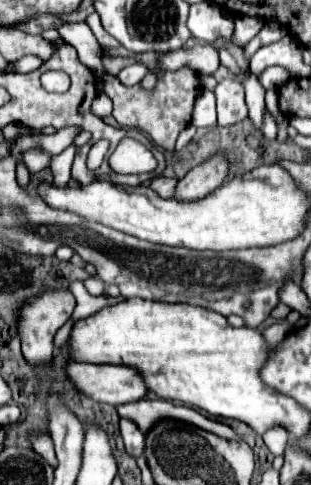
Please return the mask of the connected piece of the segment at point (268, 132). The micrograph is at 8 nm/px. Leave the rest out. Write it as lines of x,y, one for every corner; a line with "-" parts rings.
266,110
266,116
264,116
264,126
262,126
262,136
264,136
268,142
272,142
272,140
276,138
276,132
278,132
276,122
270,118
270,114
268,114
268,110

